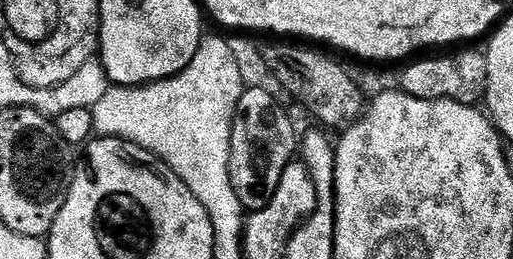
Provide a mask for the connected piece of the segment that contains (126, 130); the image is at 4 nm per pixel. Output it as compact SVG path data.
M212 35L201 38L198 53L176 75L166 79L148 81L145 87L118 87L112 91L114 99L114 127L104 127L98 131L101 138L128 139L142 149L154 153L182 181L188 184L190 193L202 201L210 213L210 225L218 233L244 233L246 213L234 185L230 185L230 141L232 140L232 118L238 109L238 101L248 86L248 80L240 72L240 63L232 52L232 47L224 39Z

